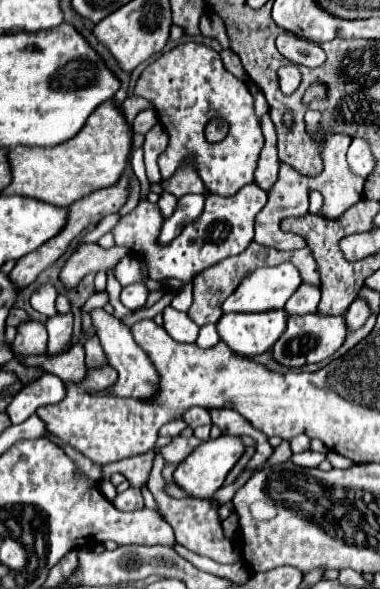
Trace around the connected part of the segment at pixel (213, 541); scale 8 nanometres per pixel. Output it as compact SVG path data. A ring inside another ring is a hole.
M156 453L156 459L154 459L154 465L149 474L147 485L154 499L156 499L156 503L158 503L158 511L162 515L162 519L166 519L172 525L176 541L182 547L186 547L186 549L190 549L190 551L194 551L198 555L214 559L216 563L238 563L240 555L234 551L232 541L226 539L224 533L222 533L220 519L218 519L218 509L212 507L210 501L200 501L200 499L170 499L164 493L164 487L167 485L167 482L161 476L163 468L164 459L160 457L160 453Z

